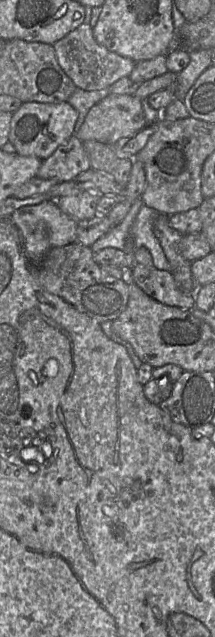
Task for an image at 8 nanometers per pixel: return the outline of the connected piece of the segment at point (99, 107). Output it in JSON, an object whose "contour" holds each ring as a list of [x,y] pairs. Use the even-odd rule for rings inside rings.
{"contour":[[[109,94],[89,110],[74,135],[81,142],[94,140],[114,145],[146,124],[140,98],[135,95]]]}

